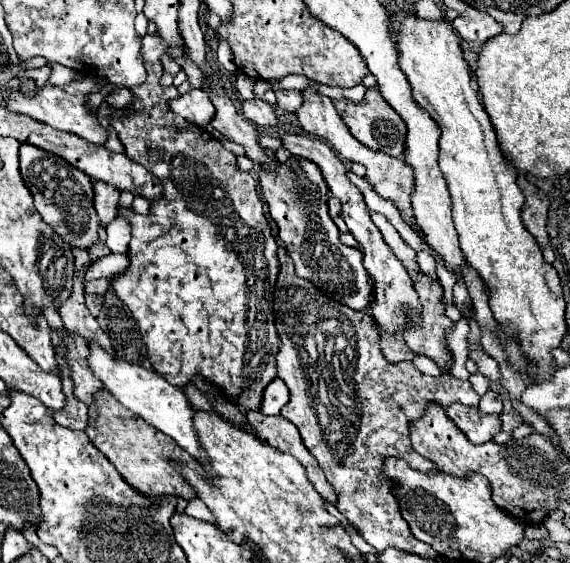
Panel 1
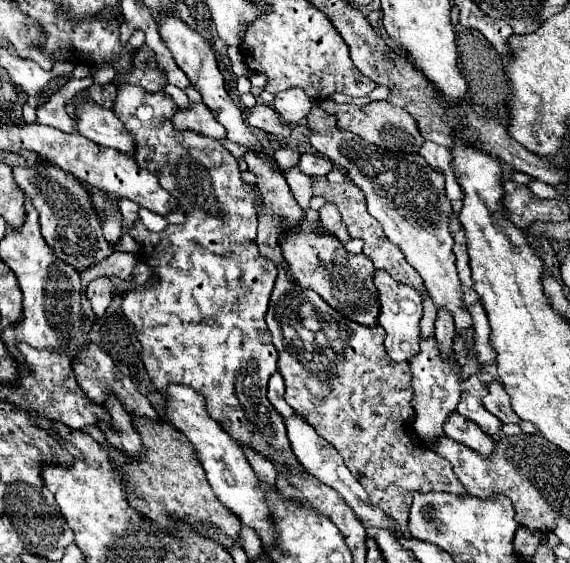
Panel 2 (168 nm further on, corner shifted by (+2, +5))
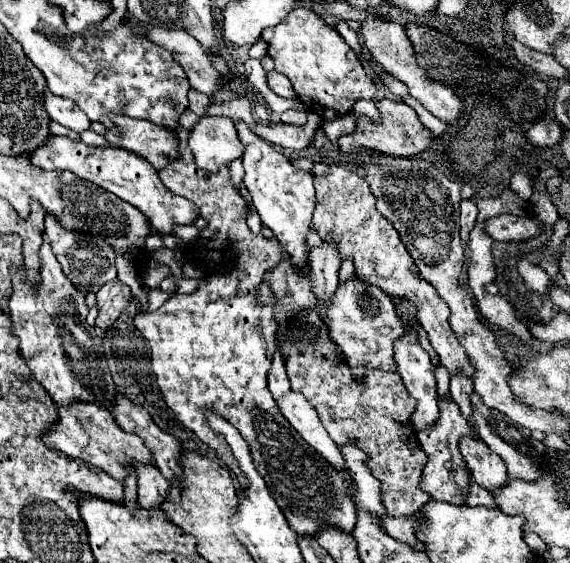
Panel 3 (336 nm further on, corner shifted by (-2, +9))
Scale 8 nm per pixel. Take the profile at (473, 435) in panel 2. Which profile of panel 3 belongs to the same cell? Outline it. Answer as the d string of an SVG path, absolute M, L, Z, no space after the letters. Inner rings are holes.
M470 435L460 439L460 453L466 459L472 479L480 487L484 487L486 491L504 487L504 483L508 481L506 465L494 451L490 451L484 441L474 441Z

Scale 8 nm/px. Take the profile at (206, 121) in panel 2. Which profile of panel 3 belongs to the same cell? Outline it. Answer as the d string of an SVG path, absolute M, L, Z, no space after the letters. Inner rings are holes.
M202 117L190 131L188 145L194 153L196 165L204 171L216 173L244 155L244 145L236 135L236 127L228 117Z

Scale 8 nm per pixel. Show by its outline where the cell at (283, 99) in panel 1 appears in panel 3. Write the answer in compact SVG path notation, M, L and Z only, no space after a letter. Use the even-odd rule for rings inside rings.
M286 111L280 115L282 123L288 123L288 125L304 125L306 123L306 113L302 111Z

